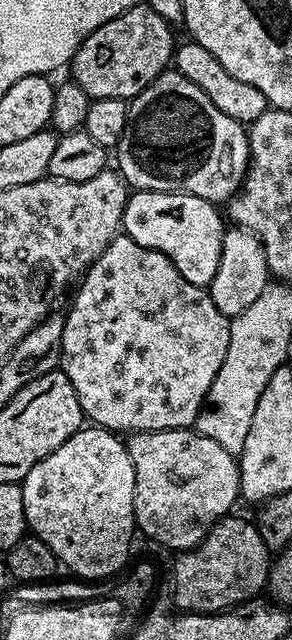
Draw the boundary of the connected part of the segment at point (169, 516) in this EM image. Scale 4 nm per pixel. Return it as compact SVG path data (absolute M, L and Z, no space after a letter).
M192 428L137 430L127 435L126 445L136 477L134 516L139 533L153 538L160 546L169 546L175 552L193 550L220 519L233 513L232 505L236 498L238 502L241 497L240 464L237 455L226 452L226 448L210 440L210 436L202 436Z

